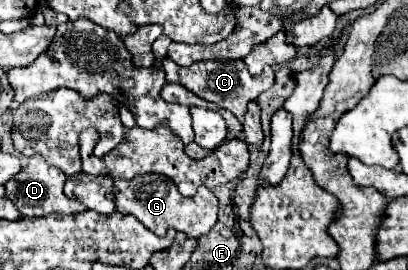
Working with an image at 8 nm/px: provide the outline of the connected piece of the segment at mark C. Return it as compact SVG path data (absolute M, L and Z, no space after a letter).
M170 58L162 60L164 72L166 72L166 82L176 82L186 86L190 92L198 94L200 98L218 104L224 110L230 110L234 116L242 118L246 114L246 104L250 100L256 100L264 90L268 90L274 84L274 72L272 68L264 68L262 74L252 76L248 68L244 66L242 60L228 60L228 62L196 62L194 66L178 66Z

